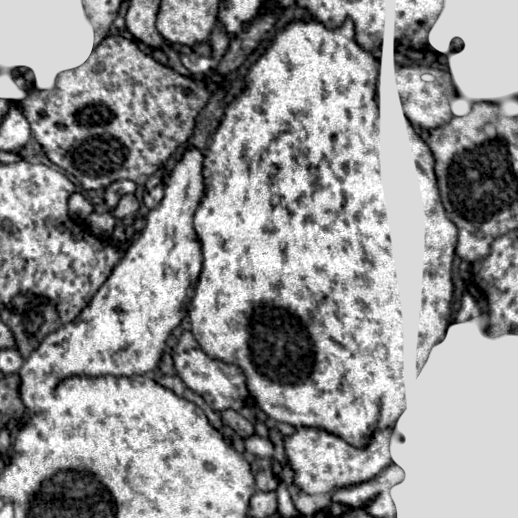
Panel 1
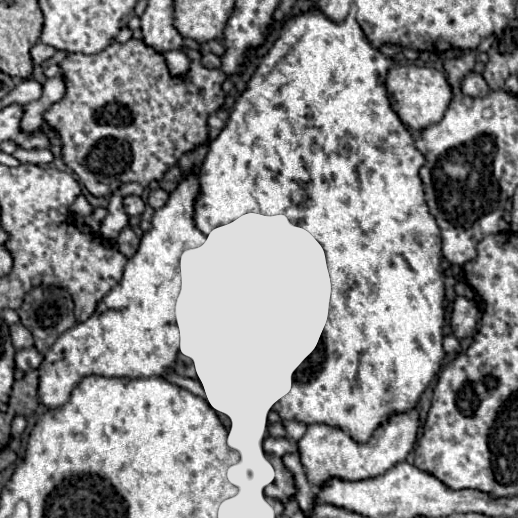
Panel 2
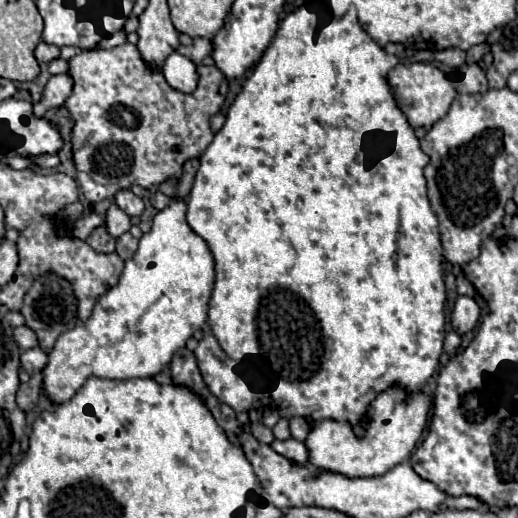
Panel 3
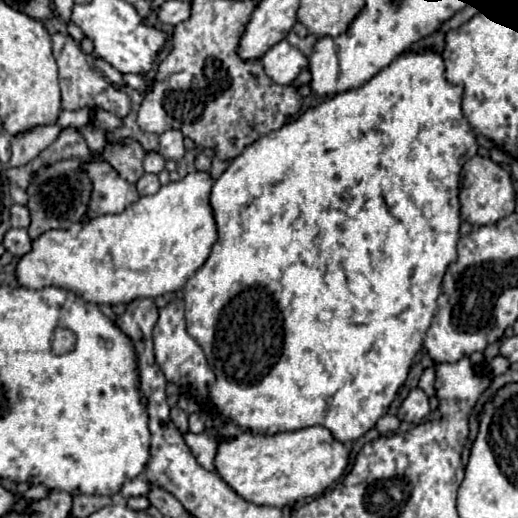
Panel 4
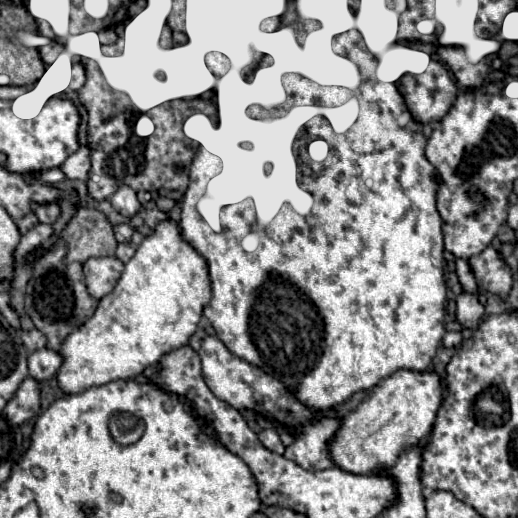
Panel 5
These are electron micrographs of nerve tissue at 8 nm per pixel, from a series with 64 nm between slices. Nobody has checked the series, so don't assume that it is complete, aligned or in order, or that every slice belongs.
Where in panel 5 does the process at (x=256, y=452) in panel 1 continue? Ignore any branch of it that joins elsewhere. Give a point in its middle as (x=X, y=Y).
(x=244, y=386)

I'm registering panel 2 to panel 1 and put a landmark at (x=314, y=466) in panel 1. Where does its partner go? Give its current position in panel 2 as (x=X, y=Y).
(x=319, y=466)

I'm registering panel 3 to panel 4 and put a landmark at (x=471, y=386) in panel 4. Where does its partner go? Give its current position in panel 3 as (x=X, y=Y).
(x=506, y=266)

